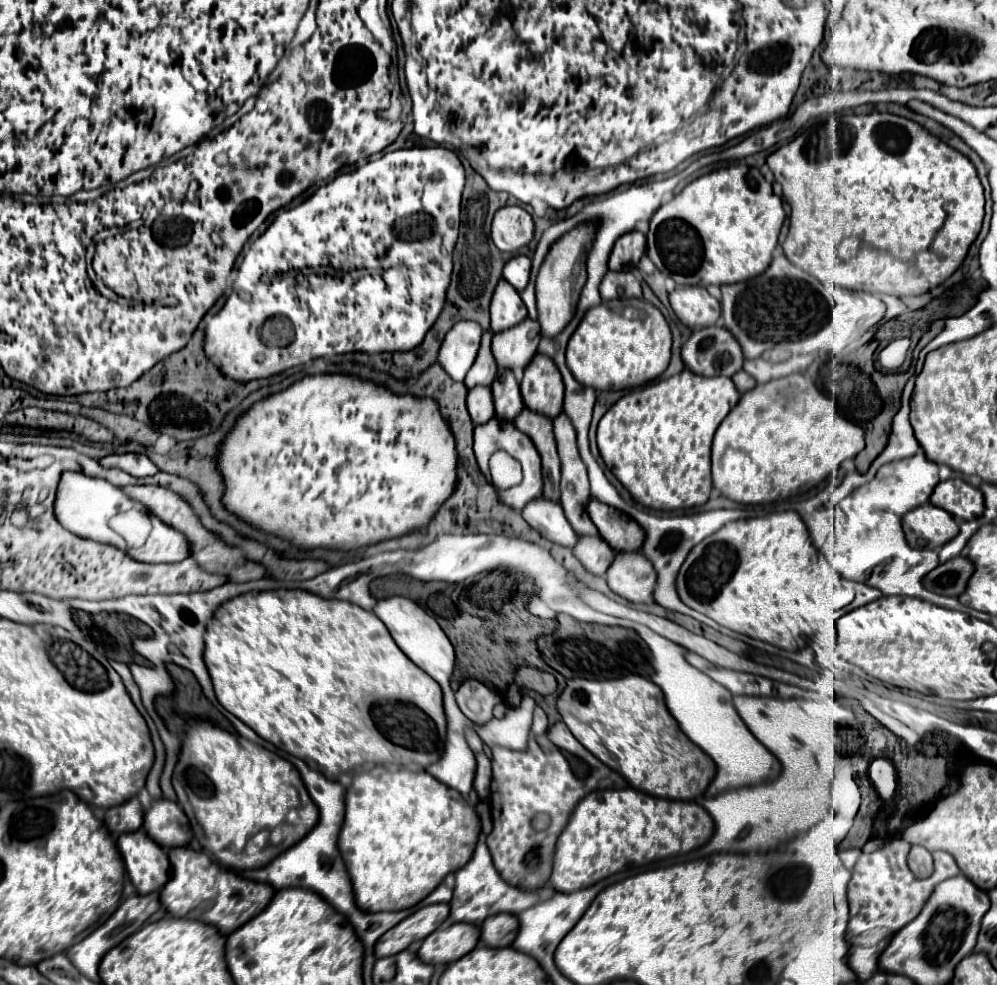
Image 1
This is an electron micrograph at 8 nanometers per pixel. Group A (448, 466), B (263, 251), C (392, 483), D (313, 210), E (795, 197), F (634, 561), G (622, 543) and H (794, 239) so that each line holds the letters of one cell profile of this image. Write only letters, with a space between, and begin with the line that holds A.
A C
B D
E H
F
G

